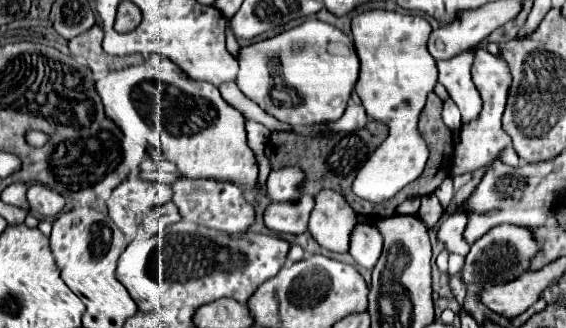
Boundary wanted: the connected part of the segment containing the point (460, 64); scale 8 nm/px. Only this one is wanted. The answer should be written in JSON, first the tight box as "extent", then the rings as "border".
{"extent":[437,47,481,121],"border":[[[475,47],[447,59],[447,61],[437,61],[439,83],[445,85],[449,97],[461,109],[463,121],[475,119],[481,109],[481,97],[471,81],[471,73],[469,73],[473,57],[475,57]]]}

